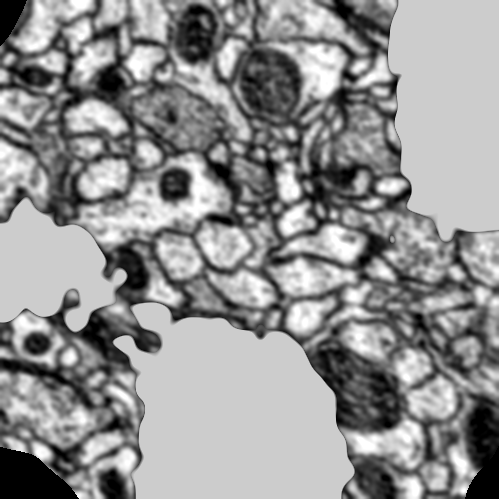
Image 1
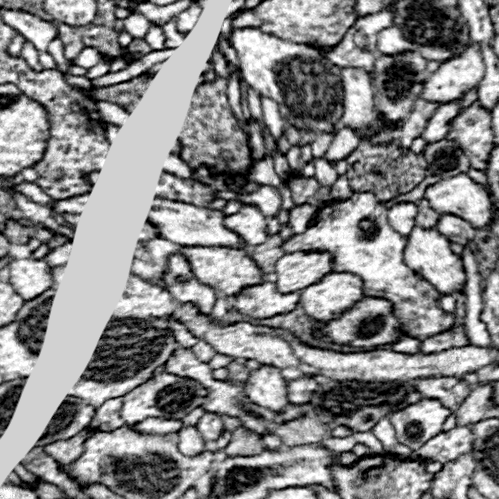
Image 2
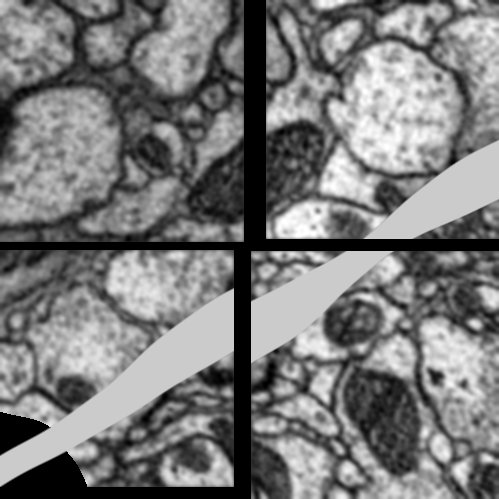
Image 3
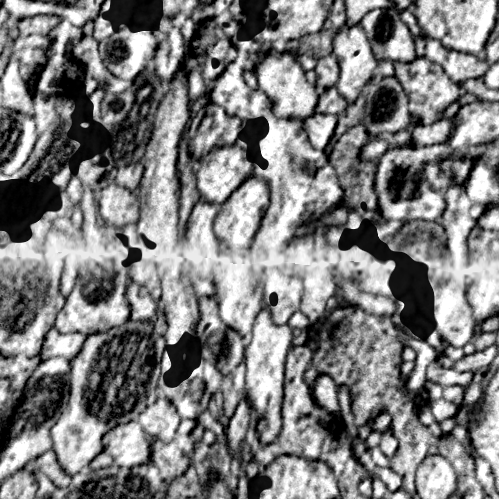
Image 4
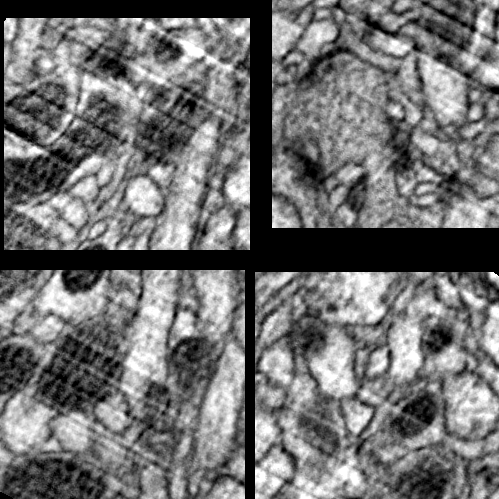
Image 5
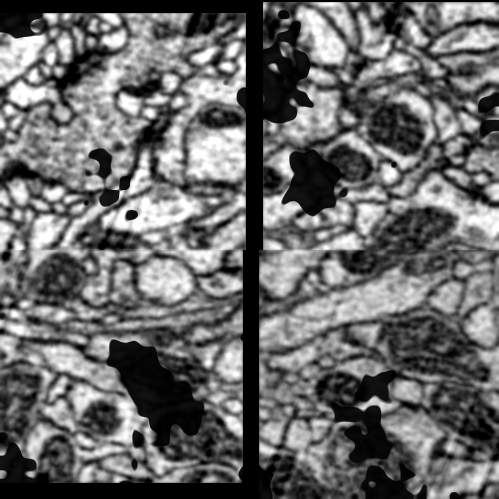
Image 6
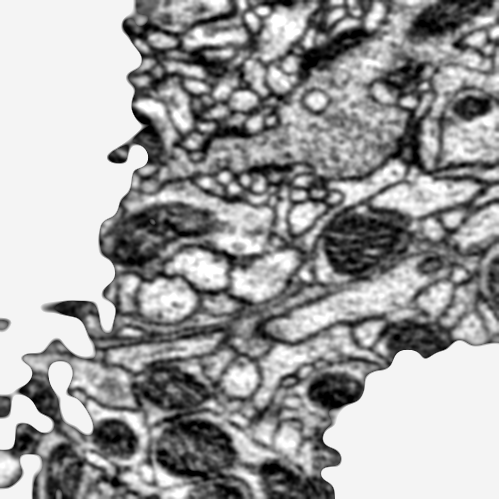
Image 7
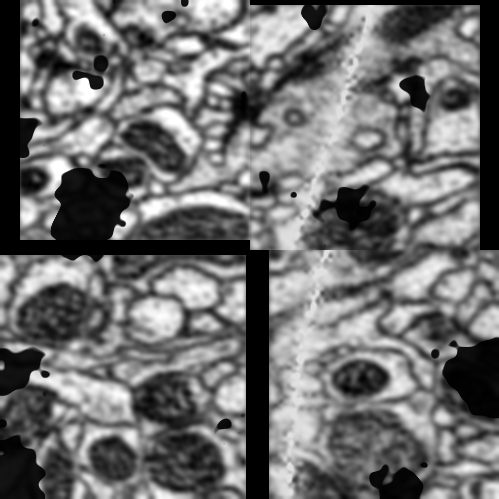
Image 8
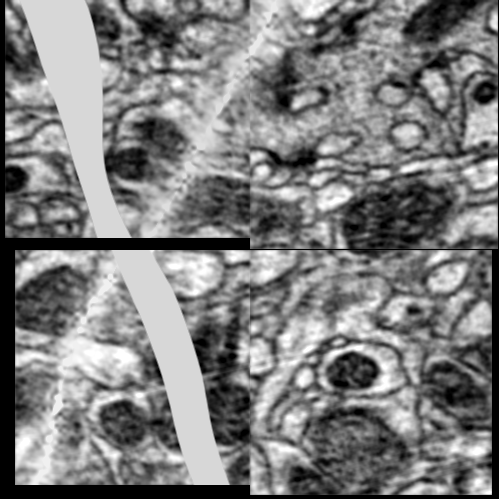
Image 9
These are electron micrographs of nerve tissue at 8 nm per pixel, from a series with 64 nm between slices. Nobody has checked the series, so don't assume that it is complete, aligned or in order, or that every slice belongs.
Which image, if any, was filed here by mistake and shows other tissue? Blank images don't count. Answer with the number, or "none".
3

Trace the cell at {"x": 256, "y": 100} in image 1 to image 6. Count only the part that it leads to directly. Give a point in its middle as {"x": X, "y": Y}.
{"x": 21, "y": 48}

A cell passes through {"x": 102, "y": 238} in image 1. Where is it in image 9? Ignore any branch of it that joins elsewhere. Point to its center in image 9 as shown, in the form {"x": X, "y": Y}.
{"x": 250, "y": 216}

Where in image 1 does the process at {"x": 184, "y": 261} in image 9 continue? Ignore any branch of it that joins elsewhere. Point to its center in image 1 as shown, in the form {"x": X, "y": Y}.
{"x": 177, "y": 253}

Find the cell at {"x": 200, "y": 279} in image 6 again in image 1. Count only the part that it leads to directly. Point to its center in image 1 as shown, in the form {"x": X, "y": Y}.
{"x": 243, "y": 289}

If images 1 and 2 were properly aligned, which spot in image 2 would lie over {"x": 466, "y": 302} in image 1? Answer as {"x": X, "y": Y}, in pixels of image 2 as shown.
{"x": 10, "y": 198}

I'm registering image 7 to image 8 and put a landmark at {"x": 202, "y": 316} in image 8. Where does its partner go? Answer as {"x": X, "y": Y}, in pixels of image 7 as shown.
{"x": 209, "y": 299}

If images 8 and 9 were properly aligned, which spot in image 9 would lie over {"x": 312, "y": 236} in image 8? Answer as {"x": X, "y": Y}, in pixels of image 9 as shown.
{"x": 355, "y": 228}

